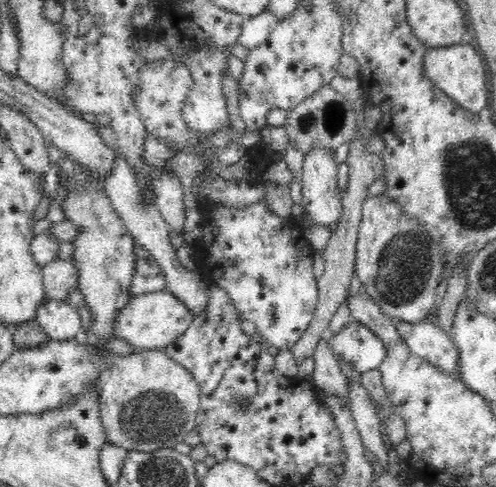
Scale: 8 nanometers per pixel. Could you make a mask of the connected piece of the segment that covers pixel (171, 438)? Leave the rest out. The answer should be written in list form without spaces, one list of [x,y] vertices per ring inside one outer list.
[[[163,349],[137,351],[131,355],[123,357],[117,356],[114,364],[100,376],[97,389],[98,395],[100,395],[100,398],[98,398],[98,401],[100,401],[99,417],[101,418],[107,441],[114,444],[114,446],[120,446],[120,448],[125,448],[128,451],[140,451],[145,453],[157,451],[158,449],[174,449],[176,444],[184,442],[185,435],[189,429],[196,425],[195,420],[200,408],[201,388],[194,380],[192,373],[181,364],[178,364],[173,358],[170,358]]]

